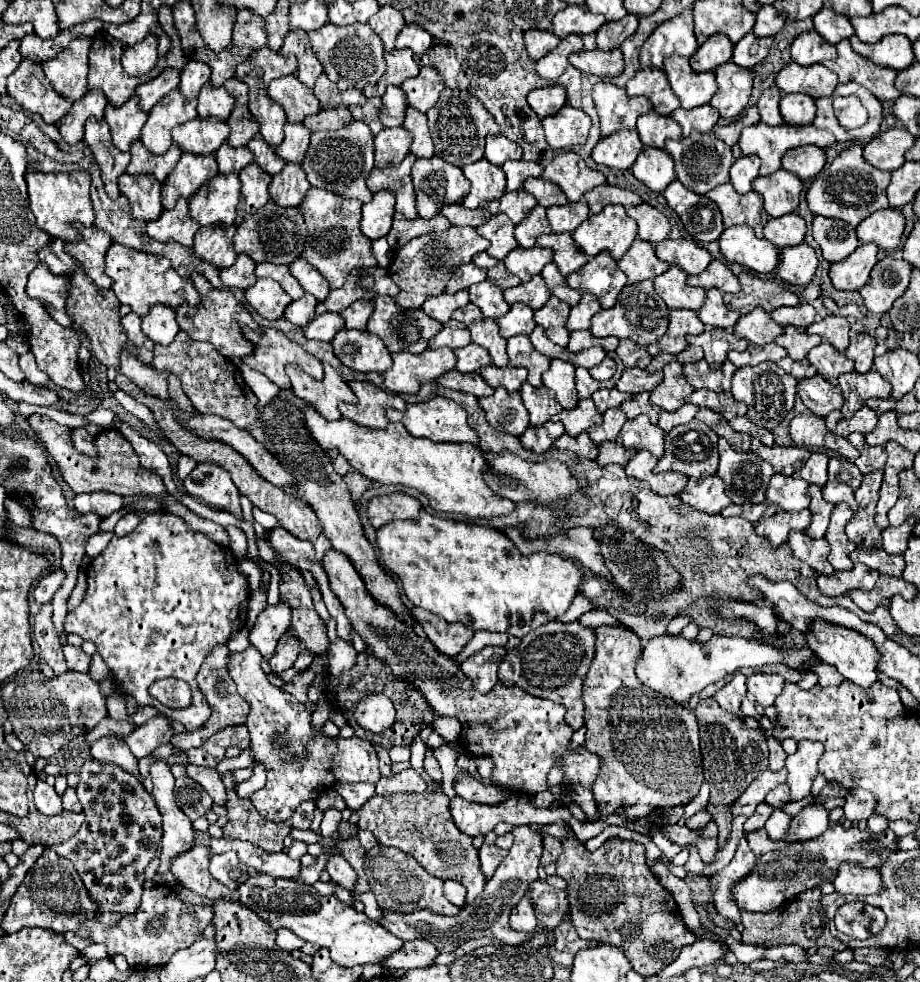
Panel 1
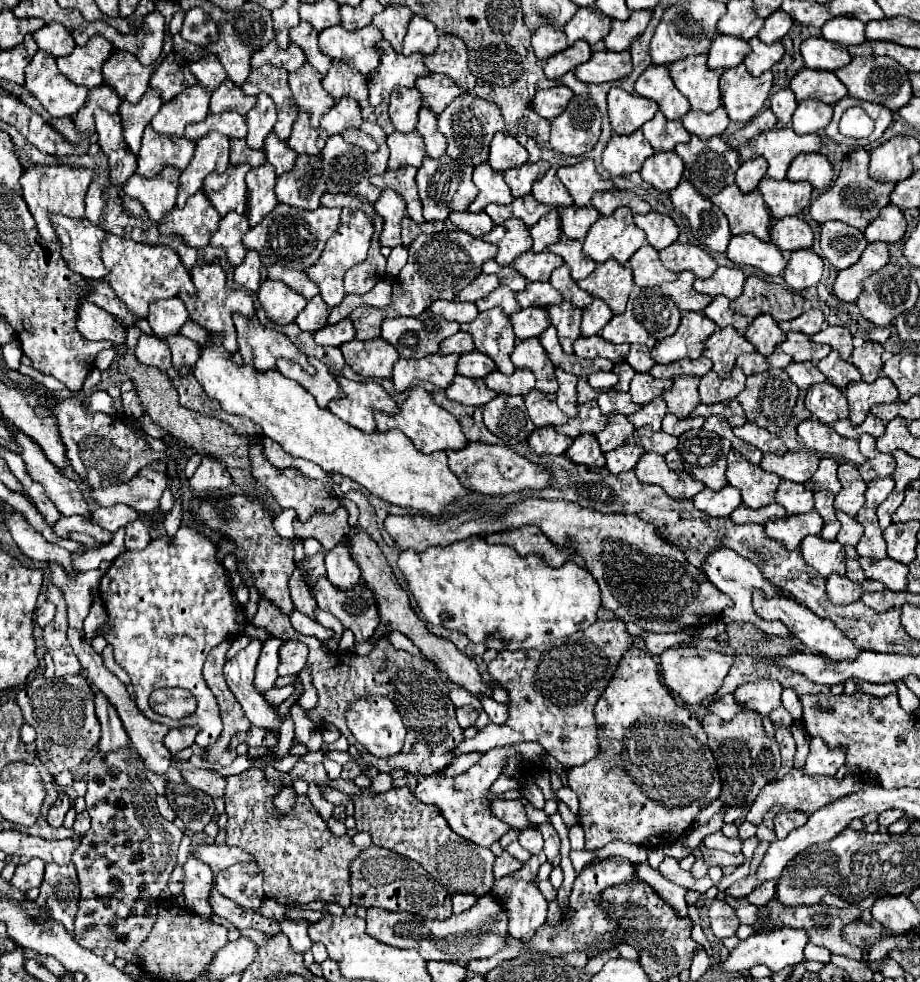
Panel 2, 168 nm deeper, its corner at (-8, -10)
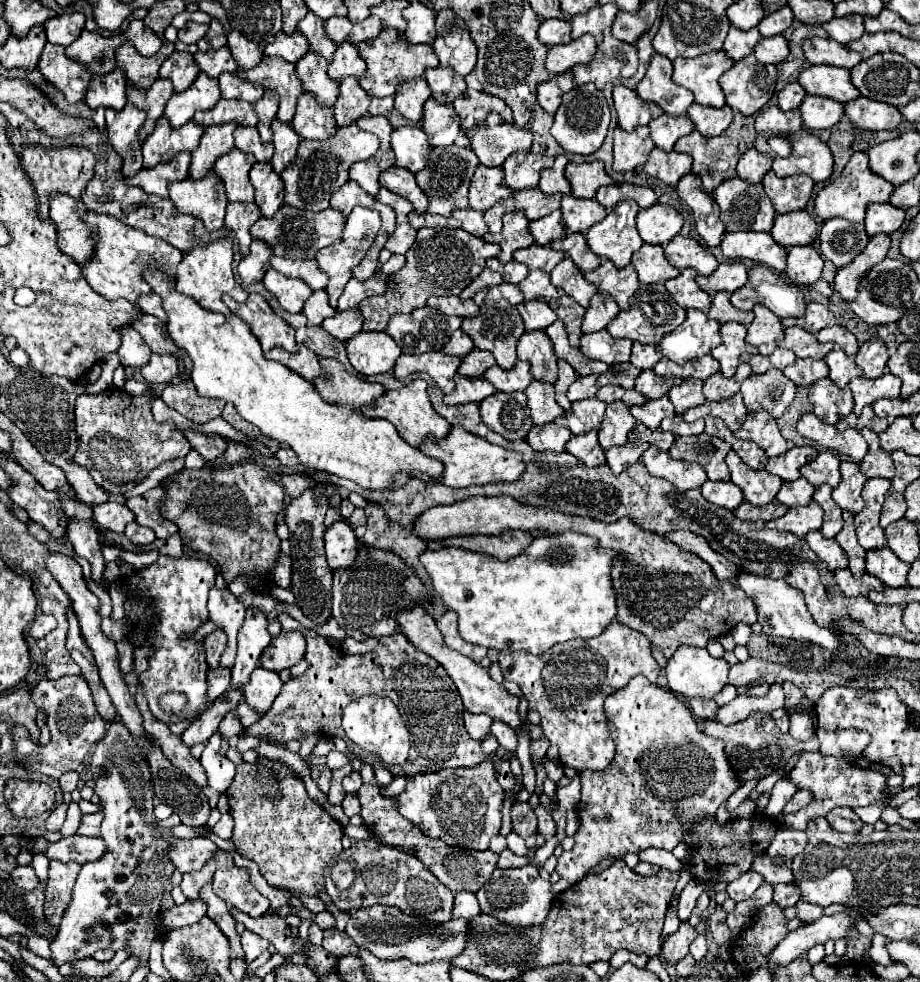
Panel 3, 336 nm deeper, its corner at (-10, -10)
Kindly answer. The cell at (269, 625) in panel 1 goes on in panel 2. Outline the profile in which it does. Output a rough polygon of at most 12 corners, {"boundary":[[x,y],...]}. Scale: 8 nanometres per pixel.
{"boundary":[[268,636],[256,666],[258,692],[274,688],[278,650],[284,644]]}

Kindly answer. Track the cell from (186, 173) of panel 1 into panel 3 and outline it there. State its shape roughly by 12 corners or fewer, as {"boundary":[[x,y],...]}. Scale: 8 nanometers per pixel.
{"boundary":[[236,122],[208,126],[192,150],[190,178],[202,178],[234,148]]}

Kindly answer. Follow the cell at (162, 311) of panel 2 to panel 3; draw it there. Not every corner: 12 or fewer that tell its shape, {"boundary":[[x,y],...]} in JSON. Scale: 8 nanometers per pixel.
{"boundary":[[144,294],[138,306],[166,322],[166,314],[158,294]]}

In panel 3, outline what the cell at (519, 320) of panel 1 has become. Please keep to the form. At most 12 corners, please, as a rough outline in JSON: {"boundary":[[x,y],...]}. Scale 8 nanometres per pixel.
{"boundary":[[544,300],[518,304],[526,330],[544,330],[558,316]]}

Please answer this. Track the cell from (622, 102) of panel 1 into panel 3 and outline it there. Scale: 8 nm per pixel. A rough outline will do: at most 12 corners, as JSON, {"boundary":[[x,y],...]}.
{"boundary":[[616,84],[614,108],[624,130],[662,114],[658,104]]}

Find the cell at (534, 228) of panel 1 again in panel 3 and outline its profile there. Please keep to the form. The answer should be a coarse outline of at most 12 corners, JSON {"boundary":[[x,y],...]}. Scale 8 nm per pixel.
{"boundary":[[556,210],[530,222],[536,244],[564,238],[568,228]]}

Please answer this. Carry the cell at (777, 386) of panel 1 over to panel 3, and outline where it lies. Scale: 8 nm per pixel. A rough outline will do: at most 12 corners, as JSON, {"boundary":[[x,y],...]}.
{"boundary":[[782,370],[752,374],[740,394],[748,410],[782,416],[796,384]]}

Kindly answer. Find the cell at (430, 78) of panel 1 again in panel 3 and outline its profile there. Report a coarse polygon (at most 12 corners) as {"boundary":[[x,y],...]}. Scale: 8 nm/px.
{"boundary":[[428,68],[432,98],[454,102],[466,90],[452,68]]}

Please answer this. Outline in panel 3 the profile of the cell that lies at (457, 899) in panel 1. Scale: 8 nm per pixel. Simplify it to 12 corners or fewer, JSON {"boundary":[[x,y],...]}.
{"boundary":[[472,892],[454,894],[454,918],[480,914]]}

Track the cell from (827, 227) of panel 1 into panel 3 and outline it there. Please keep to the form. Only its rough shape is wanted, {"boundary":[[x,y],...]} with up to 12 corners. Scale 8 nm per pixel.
{"boundary":[[830,218],[820,230],[820,252],[836,268],[868,244],[862,224]]}

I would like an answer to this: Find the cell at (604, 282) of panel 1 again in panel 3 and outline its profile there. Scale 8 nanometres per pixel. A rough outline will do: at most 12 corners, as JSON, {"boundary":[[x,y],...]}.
{"boundary":[[604,260],[584,274],[600,292],[608,292],[620,306],[640,288],[632,264],[616,268]]}

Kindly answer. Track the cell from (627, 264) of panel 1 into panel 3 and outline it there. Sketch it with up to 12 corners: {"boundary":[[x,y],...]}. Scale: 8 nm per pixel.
{"boundary":[[642,244],[632,264],[642,284],[680,274],[662,246]]}

